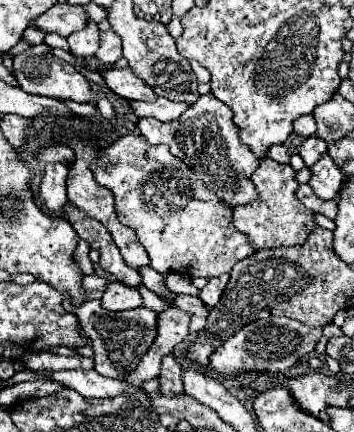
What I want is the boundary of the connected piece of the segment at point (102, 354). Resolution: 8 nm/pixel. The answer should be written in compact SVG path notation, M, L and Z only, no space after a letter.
M96 300L84 302L74 312L76 312L78 322L82 324L86 336L92 338L96 372L100 372L102 376L108 376L108 378L122 378L128 370L134 370L138 366L142 356L148 352L148 348L156 340L158 314L146 306L138 306L132 310L120 310L120 312L106 312L106 310L94 312L94 304L96 304Z

